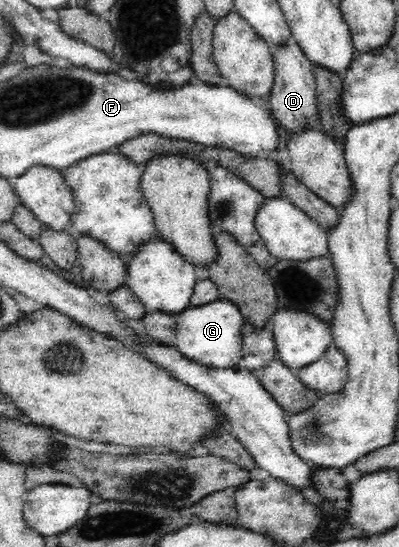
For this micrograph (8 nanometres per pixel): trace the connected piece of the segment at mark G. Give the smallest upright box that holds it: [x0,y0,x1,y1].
[173,299,246,370]

